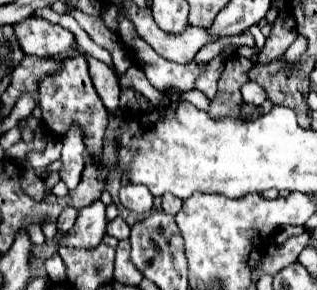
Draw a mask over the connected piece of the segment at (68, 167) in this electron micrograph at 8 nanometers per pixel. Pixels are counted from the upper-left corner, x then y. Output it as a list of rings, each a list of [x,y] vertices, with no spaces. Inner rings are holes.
[[[73,126],[67,136],[63,138],[63,150],[61,150],[61,180],[67,184],[69,190],[73,190],[79,184],[79,178],[83,174],[85,166],[85,146],[83,146],[83,134],[77,126]]]

